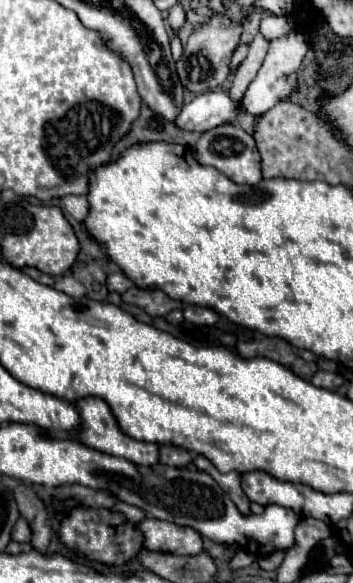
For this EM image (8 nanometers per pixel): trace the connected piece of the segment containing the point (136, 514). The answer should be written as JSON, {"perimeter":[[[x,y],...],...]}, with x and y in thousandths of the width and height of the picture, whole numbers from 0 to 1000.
{"perimeter":[[[326,863],[326,866],[314,870],[314,877],[354,883],[360,894],[371,894],[371,897],[394,897],[394,894],[411,887],[411,880],[405,880],[399,873],[382,873],[377,866],[360,866],[360,863]]]}

